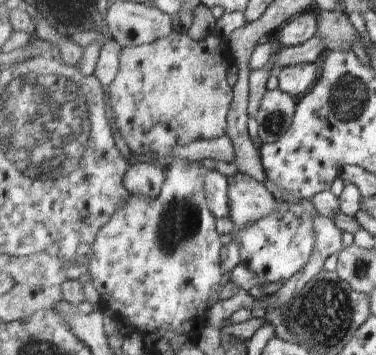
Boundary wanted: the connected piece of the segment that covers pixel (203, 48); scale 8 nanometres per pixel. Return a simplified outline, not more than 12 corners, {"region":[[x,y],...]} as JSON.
{"region":[[221,36],[124,47],[109,88],[134,154],[228,134]]}

